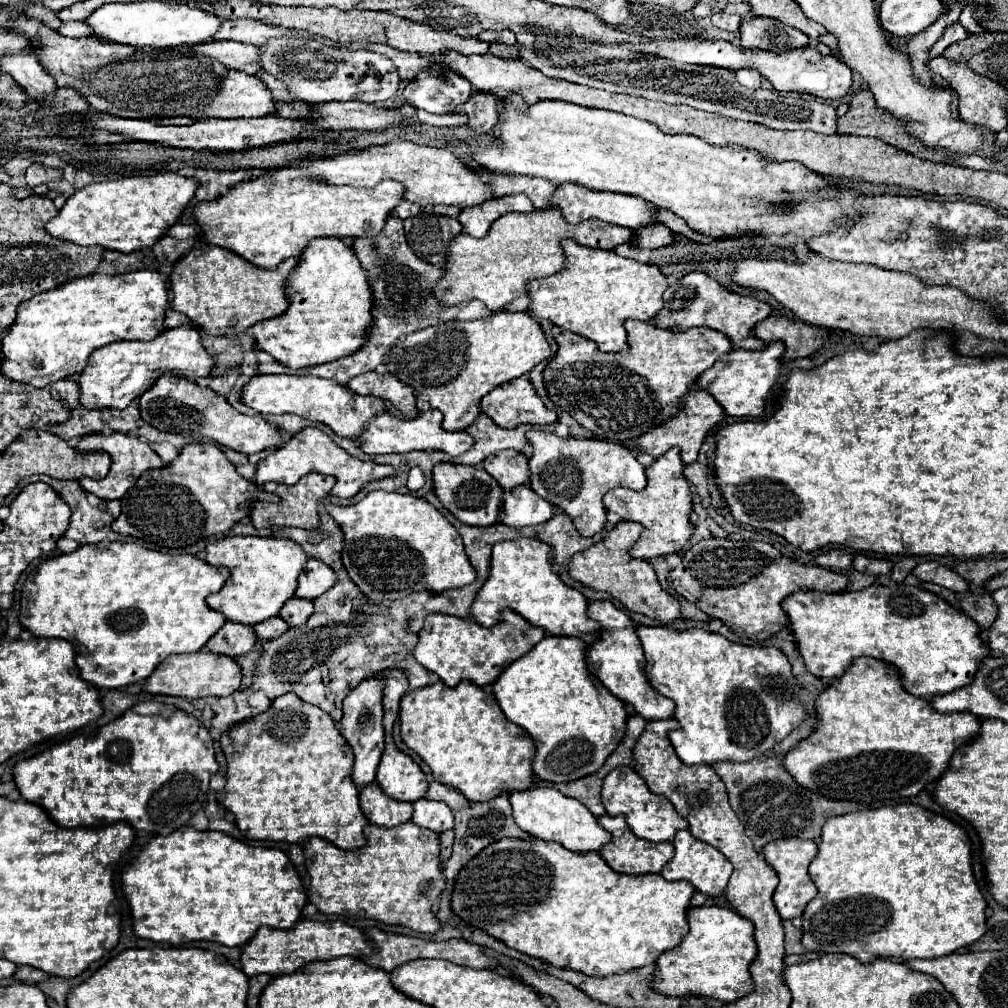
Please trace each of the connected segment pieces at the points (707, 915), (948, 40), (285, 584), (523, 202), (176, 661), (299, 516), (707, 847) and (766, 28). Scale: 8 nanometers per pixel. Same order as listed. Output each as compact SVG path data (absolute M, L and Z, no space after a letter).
M708 904L690 908L688 912L690 932L680 946L664 952L656 964L654 986L666 996L708 996L724 1004L730 1004L742 996L748 996L754 988L750 976L750 964L756 960L758 946L754 940L754 922L746 920L732 908Z
M956 22L956 24L948 26L948 28L944 30L944 34L938 38L938 42L930 48L928 58L934 58L934 56L942 54L950 44L956 44L956 42L960 42L960 40L964 40L964 38L968 38L968 32L966 32L966 28L964 28L962 24Z
M226 536L206 546L206 562L212 566L230 568L230 578L220 592L208 596L210 608L222 612L230 622L254 626L280 612L280 608L294 596L298 576L306 566L306 552L294 540L264 538L264 536Z
M514 194L514 196L504 196L504 198L494 198L486 200L478 206L466 208L460 212L458 222L464 228L464 234L474 236L474 238L484 238L492 226L494 220L508 212L530 212L534 210L532 202L524 194Z
M196 652L196 654L174 654L166 658L144 682L144 690L150 694L168 694L182 698L206 698L206 696L230 696L242 684L242 668L236 658L214 654L214 652Z
M310 472L308 476L300 478L298 484L294 486L284 486L284 484L276 484L276 482L268 482L264 486L266 492L276 492L282 500L278 504L270 504L270 502L254 502L252 506L252 524L256 528L282 528L282 526L296 526L296 528L304 528L304 530L314 530L318 528L318 502L324 500L332 486L336 484L336 480L332 476L324 476L318 472Z
M678 830L672 844L676 848L674 858L662 868L660 874L666 880L688 880L698 892L708 894L712 898L720 896L728 884L730 874L732 874L732 864L726 860L726 856L722 856L722 852L718 852L712 844L704 844L702 840L694 838L690 834L690 830Z
M748 16L740 24L742 48L768 48L772 52L786 52L808 46L810 40L796 28L774 18Z

